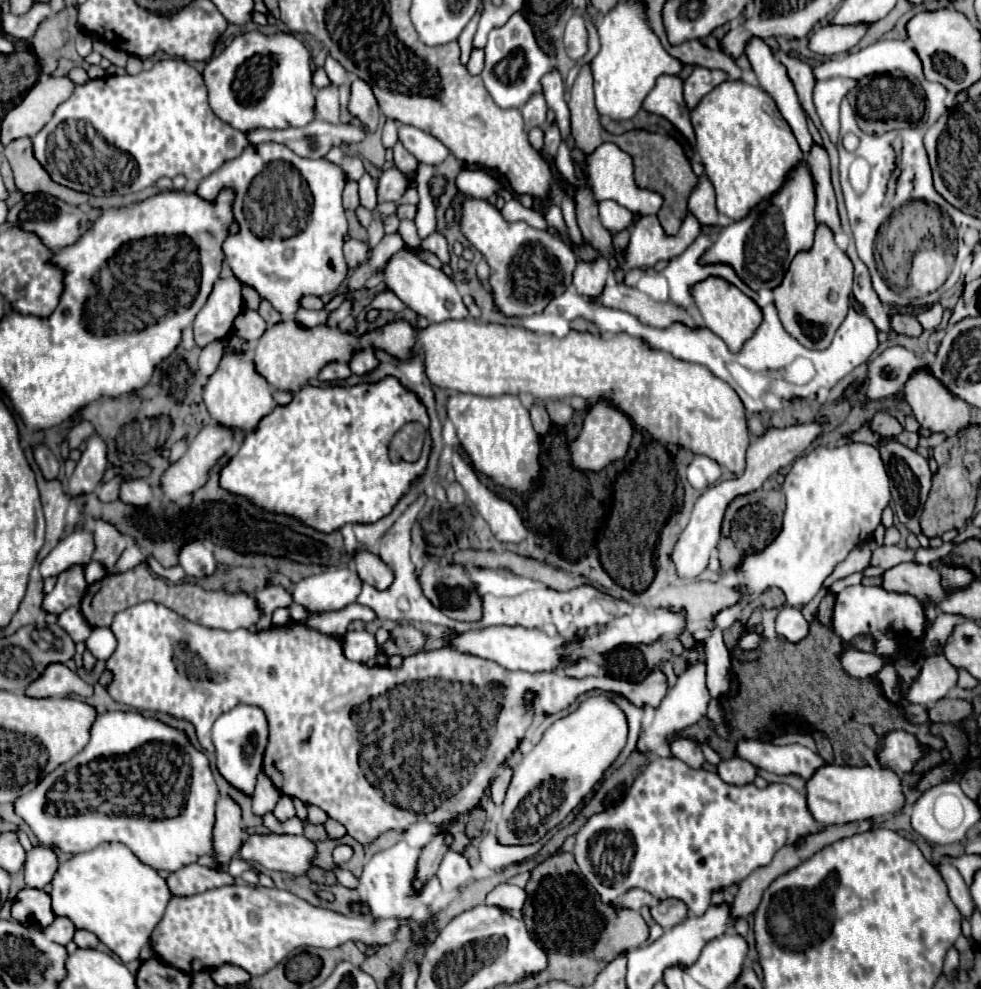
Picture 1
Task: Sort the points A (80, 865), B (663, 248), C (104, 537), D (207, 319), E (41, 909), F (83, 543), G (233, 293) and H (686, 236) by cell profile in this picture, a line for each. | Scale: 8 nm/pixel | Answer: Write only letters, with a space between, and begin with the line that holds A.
A
B H
C
D G
E
F

